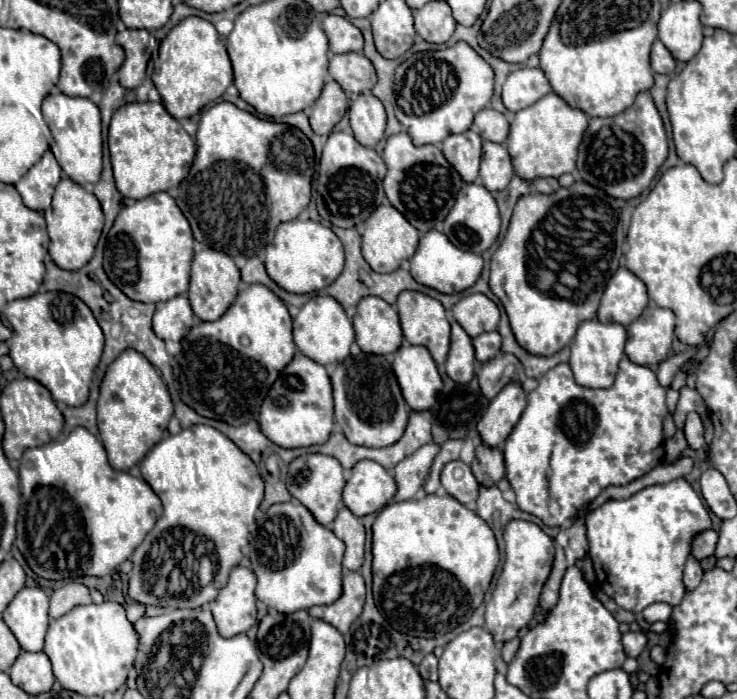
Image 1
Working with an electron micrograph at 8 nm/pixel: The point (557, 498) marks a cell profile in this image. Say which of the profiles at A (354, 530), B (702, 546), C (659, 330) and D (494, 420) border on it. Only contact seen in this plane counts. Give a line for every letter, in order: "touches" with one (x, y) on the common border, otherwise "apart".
A: apart
B: apart
C: touches (636, 362)
D: touches (517, 421)

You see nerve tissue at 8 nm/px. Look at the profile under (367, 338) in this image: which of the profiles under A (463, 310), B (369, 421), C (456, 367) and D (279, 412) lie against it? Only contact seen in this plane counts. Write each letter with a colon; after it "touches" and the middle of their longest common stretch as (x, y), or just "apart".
A: apart
B: touches (374, 353)
C: apart
D: apart

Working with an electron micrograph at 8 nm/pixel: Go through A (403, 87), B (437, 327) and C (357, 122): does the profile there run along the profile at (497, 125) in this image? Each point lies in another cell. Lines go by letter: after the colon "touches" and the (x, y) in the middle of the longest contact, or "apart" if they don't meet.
A: touches (477, 113)
B: apart
C: apart

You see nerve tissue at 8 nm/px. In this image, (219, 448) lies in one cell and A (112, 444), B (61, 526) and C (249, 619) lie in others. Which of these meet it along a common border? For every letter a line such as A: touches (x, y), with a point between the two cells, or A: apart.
A: touches (157, 442)
B: touches (156, 520)
C: touches (225, 583)

